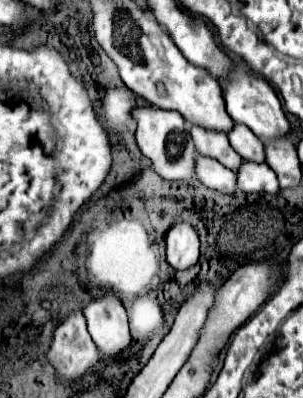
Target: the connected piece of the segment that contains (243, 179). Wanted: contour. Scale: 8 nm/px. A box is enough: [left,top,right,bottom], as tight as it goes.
[238,162,280,194]

